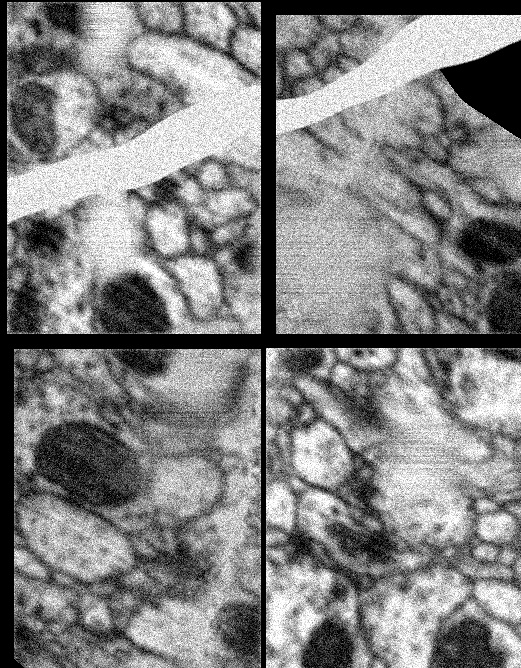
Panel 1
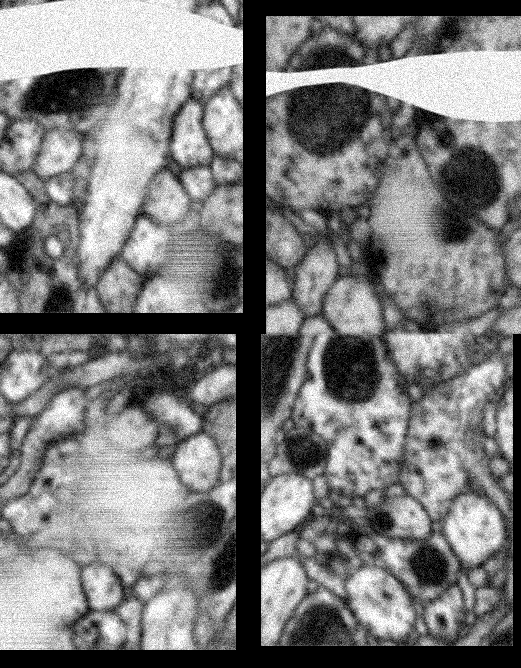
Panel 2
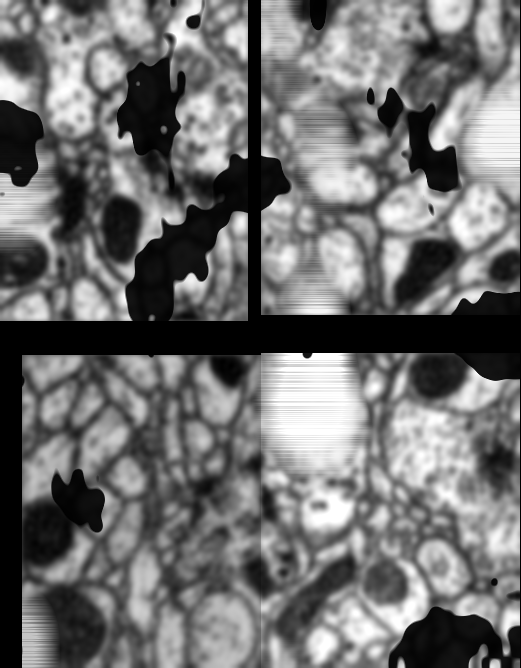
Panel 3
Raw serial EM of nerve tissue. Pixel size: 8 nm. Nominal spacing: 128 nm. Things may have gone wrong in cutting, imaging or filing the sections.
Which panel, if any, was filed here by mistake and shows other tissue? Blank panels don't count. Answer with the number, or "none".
none

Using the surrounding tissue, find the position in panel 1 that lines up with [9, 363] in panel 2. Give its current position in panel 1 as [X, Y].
[493, 540]

